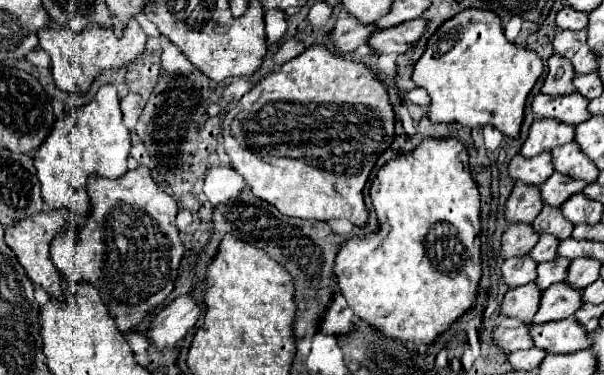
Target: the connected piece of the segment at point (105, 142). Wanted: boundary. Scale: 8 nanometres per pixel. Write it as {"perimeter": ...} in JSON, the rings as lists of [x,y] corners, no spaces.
{"perimeter":[[[102,84],[92,98],[74,112],[55,120],[46,140],[32,152],[38,180],[42,184],[44,202],[50,208],[66,206],[78,216],[86,216],[90,200],[86,194],[86,178],[92,174],[104,178],[118,178],[128,170],[126,158],[130,152],[130,132],[122,122],[120,100],[116,86]]]}

